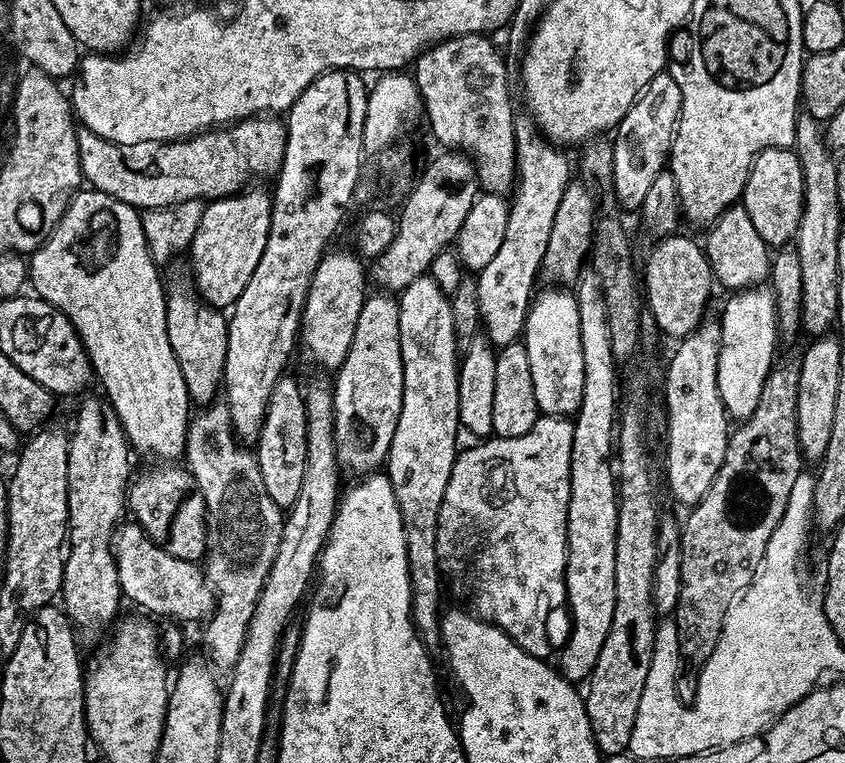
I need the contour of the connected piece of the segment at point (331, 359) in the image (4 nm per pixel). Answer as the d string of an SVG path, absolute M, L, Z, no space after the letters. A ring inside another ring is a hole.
M352 250L325 252L318 270L314 270L314 278L310 278L310 290L306 294L306 302L300 315L298 340L318 367L336 370L346 358L350 342L354 342L354 326L358 322L358 314L366 299L364 280L366 284L365 265L361 257Z

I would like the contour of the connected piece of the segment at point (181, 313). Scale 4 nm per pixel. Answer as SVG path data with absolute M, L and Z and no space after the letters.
M176 272L172 276L172 284L166 288L166 330L170 338L170 350L174 350L174 358L182 370L182 378L186 382L189 401L196 406L207 406L217 399L216 391L220 392L224 382L224 363L226 362L226 338L228 322L225 313L214 308L196 291L193 281L187 275Z

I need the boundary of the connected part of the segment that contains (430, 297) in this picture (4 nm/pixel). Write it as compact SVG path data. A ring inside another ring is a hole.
M430 274L414 278L410 286L406 286L399 293L398 303L398 334L402 346L402 366L404 367L404 389L402 390L402 414L398 414L398 426L394 426L394 442L390 442L388 459L386 461L386 475L390 486L394 486L394 498L398 502L398 514L402 514L402 530L406 530L406 558L411 562L429 560L435 562L438 558L438 510L442 510L442 494L446 494L446 482L450 482L452 467L458 455L456 435L461 435L460 415L458 414L458 353L454 338L454 318L452 317L452 301L442 290L438 290L438 282Z

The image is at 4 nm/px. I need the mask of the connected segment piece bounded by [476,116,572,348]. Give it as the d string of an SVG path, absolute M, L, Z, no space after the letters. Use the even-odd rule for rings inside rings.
M529 117L516 120L514 146L517 177L509 203L505 237L492 261L476 276L482 332L496 348L513 344L523 335L534 298L532 288L538 281L552 223L562 195L572 180L570 164L561 153L563 151L545 140Z

